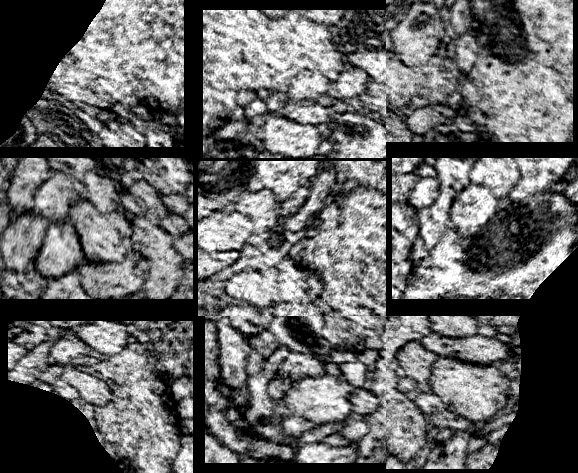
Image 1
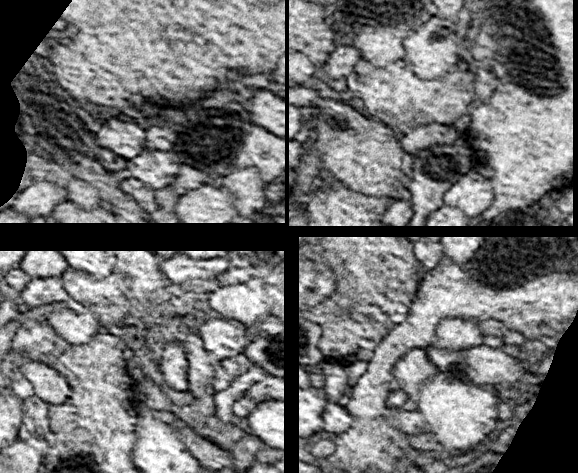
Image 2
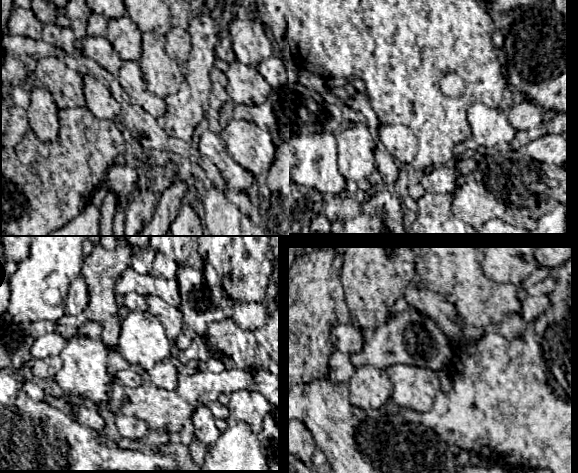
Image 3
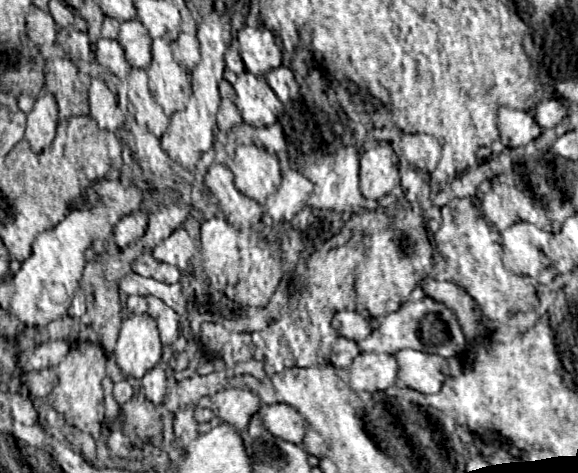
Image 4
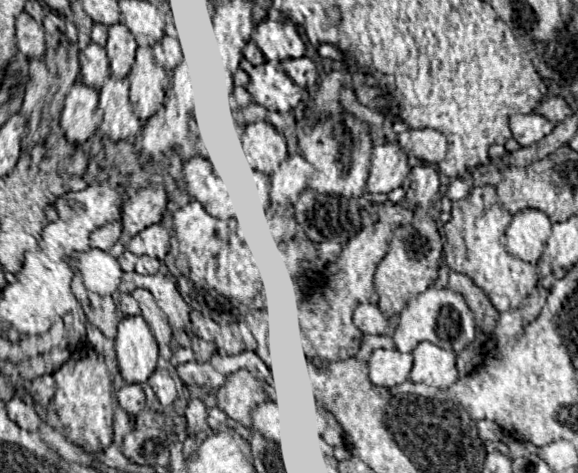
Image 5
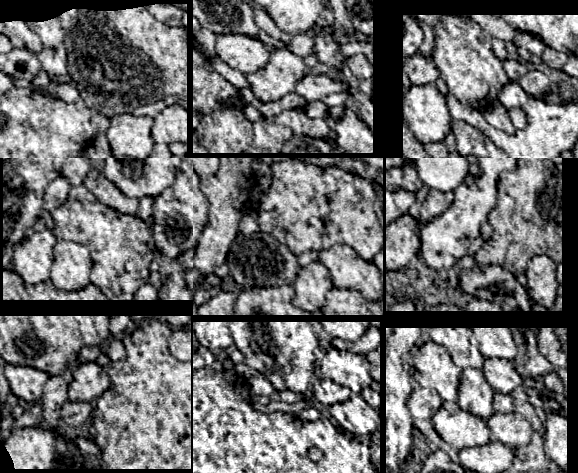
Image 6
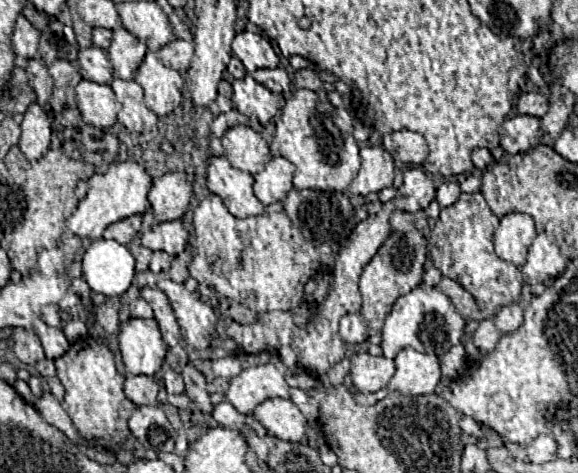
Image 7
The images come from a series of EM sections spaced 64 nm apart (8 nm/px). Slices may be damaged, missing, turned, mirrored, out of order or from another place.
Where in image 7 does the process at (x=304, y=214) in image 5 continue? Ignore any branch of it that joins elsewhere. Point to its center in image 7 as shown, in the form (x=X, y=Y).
(x=327, y=218)

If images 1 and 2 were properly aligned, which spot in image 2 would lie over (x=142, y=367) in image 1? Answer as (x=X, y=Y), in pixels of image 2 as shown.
(x=110, y=361)

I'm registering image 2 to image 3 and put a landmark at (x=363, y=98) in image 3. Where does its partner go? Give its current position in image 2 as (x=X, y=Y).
(x=238, y=76)

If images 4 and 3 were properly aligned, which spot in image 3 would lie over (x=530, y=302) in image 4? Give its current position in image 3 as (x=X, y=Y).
(x=513, y=307)

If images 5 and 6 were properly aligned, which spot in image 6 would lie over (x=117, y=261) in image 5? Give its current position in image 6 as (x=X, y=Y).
(x=421, y=178)

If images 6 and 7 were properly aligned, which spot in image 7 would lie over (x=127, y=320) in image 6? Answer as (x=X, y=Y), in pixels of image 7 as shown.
(x=464, y=185)

